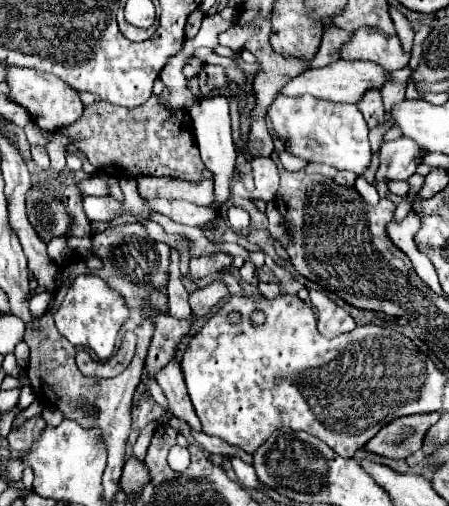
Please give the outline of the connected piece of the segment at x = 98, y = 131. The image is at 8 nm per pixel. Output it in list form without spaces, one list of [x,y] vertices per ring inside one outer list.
[[[151,97],[145,105],[135,109],[115,107],[105,101],[87,105],[81,119],[65,129],[61,129],[73,139],[73,145],[85,153],[85,157],[95,165],[97,171],[103,171],[113,177],[139,177],[139,175],[155,175],[155,177],[179,177],[185,181],[201,181],[211,179],[211,171],[203,165],[199,157],[199,149],[195,145],[193,129],[191,129],[191,117],[187,111],[179,109],[165,109],[159,105],[159,97]]]

